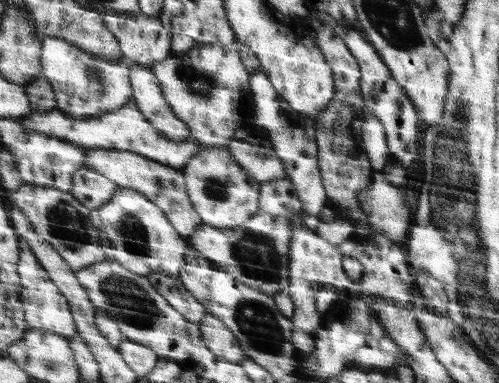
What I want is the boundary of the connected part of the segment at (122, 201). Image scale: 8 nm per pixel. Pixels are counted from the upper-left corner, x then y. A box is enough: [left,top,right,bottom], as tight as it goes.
[91,187,188,277]

